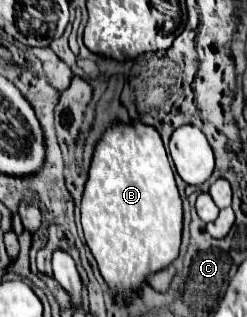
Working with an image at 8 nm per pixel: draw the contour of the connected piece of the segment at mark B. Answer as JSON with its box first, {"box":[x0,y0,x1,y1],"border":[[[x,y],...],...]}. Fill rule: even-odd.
{"box":[81,120,183,298],"border":[[[133,120],[129,124],[113,122],[111,126],[107,126],[93,150],[89,178],[81,200],[81,226],[85,232],[85,242],[95,256],[99,272],[109,288],[115,294],[123,294],[125,298],[129,298],[151,272],[169,266],[179,254],[181,222],[183,204],[159,132],[153,126],[143,124],[141,120]]]}

